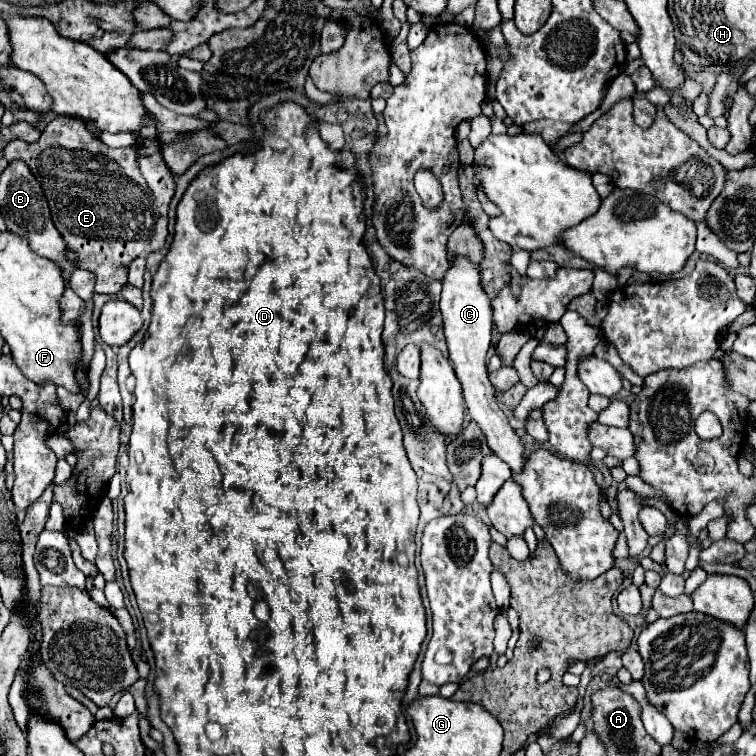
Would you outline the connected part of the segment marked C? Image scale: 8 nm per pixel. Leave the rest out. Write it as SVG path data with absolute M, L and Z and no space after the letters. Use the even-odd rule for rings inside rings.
M456 259L450 269L446 271L442 279L442 299L440 299L440 311L444 317L444 335L450 351L450 361L454 365L454 371L458 375L458 381L464 389L464 399L468 407L468 415L472 421L478 423L482 429L488 447L508 463L512 475L522 473L526 465L524 457L524 445L516 431L510 427L508 417L500 409L496 397L494 397L494 385L488 379L486 369L486 355L492 343L492 307L490 299L480 287L480 275L478 265L468 259Z

